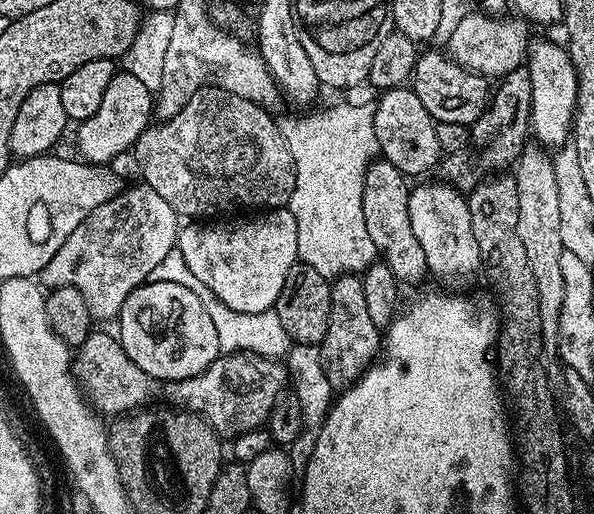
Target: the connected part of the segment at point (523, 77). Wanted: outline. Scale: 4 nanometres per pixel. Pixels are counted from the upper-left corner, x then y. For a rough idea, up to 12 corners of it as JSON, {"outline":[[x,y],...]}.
{"outline":[[507,72],[464,153],[440,177],[473,190],[512,167],[531,134],[531,76]]}

